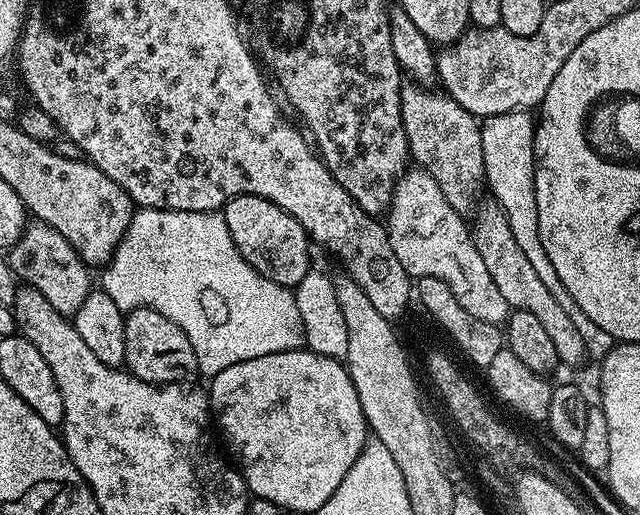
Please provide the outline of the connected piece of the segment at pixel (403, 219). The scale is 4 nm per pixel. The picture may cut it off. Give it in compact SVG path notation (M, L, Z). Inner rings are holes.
M416 166L402 172L393 187L387 227L395 258L403 262L403 270L407 270L409 277L442 279L454 292L455 298L459 298L459 306L463 306L467 314L475 314L475 318L498 326L508 321L511 309L507 298L499 294L495 278L491 278L491 270L487 270L471 238L466 217L447 202L443 190L439 190L439 182L435 182L431 174Z

